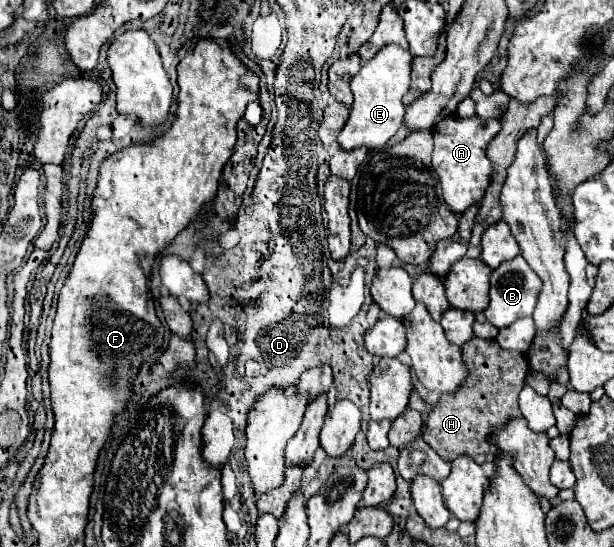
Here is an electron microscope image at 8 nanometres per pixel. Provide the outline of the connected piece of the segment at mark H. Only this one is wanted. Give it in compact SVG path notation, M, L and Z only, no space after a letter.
M471 338L461 346L469 376L453 396L443 394L431 410L423 430L423 440L445 460L451 462L461 454L471 456L477 464L495 460L495 444L491 442L495 428L503 428L509 420L521 418L517 396L525 384L529 362L521 352L503 350L495 340Z

